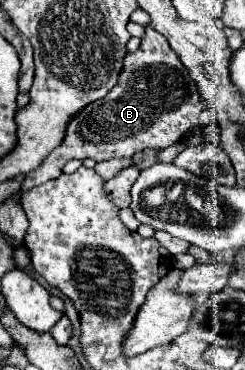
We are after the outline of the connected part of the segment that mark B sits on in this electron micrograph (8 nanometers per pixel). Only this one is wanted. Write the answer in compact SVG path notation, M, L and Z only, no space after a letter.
M148 26L140 48L132 54L126 54L124 68L112 92L74 116L74 120L68 124L64 142L54 148L34 172L26 176L22 192L58 178L62 174L62 166L68 160L94 158L100 162L110 158L132 158L144 148L168 148L178 142L186 130L194 126L208 126L212 122L216 122L214 112L198 94L196 84L190 80L168 40Z

